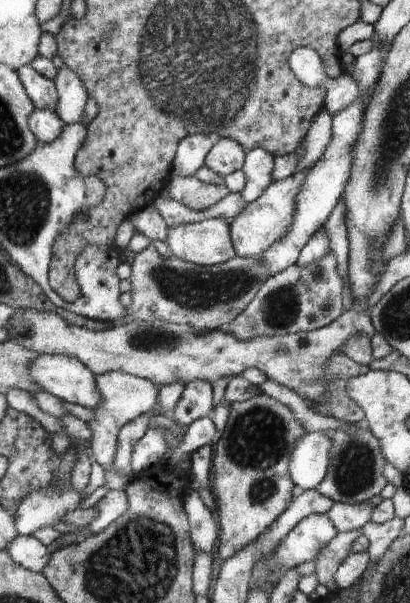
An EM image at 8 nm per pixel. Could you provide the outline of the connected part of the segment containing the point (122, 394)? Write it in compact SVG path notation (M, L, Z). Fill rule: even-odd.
M118 372L95 375L94 381L96 381L96 389L98 389L102 401L92 411L94 421L87 423L90 431L92 431L90 449L92 449L92 455L94 455L94 459L96 459L98 465L104 471L108 471L110 465L114 463L120 428L136 419L136 417L140 417L142 413L148 413L150 409L154 409L156 403L158 403L156 399L160 396L158 393L160 388L156 387L152 381L148 381L147 379L140 379L139 377L132 377L131 375L126 375L126 373Z

